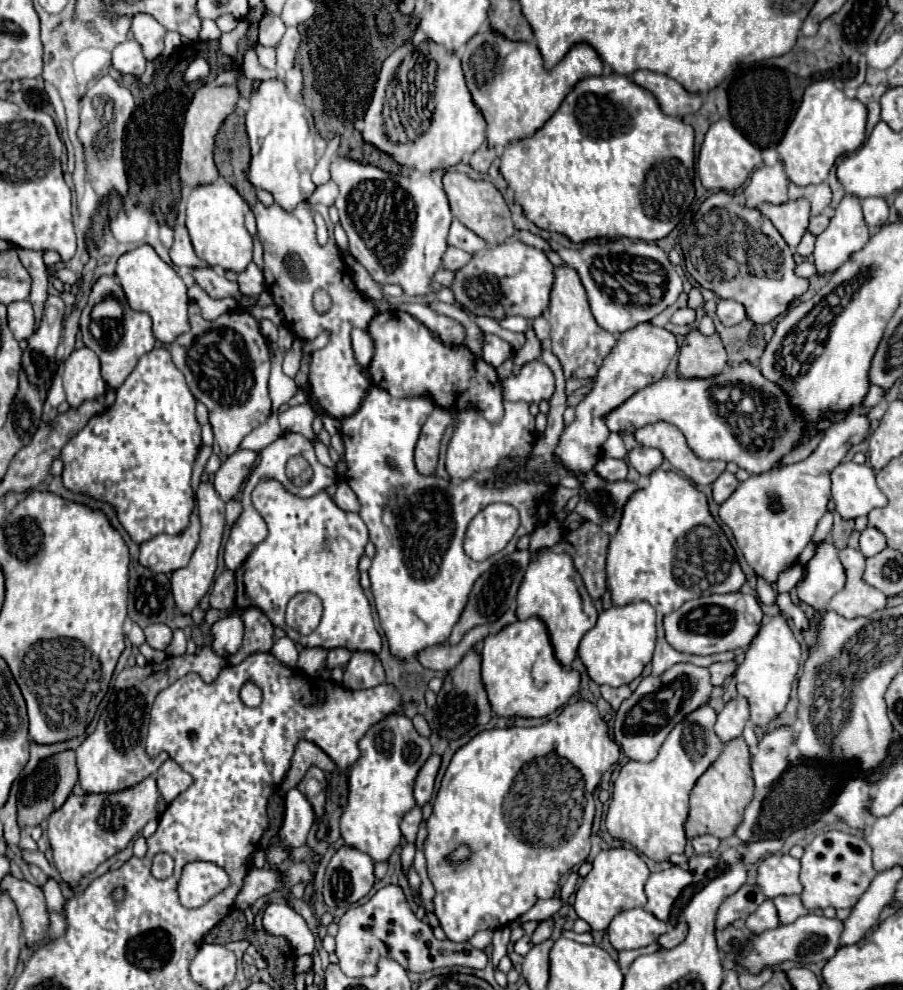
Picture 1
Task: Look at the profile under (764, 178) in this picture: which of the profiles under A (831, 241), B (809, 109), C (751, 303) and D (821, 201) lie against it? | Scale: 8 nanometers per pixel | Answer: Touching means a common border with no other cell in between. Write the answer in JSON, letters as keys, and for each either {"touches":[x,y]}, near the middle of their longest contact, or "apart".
{"A":"apart","B":{"touches":[784,172]},"C":{"touches":[748,206]},"D":{"touches":[787,191]}}

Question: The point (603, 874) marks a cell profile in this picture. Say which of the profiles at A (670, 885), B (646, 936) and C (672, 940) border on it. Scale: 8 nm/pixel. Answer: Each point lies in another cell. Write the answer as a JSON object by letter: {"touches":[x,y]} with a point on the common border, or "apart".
{"A":{"touches":[644,890]},"B":{"touches":[622,911]},"C":"apart"}

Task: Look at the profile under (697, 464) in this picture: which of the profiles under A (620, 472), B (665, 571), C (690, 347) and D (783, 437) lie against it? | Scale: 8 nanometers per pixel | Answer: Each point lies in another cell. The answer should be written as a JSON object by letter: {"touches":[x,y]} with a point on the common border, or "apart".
{"A":"apart","B":{"touches":[685,476]},"C":"apart","D":{"touches":[685,440]}}

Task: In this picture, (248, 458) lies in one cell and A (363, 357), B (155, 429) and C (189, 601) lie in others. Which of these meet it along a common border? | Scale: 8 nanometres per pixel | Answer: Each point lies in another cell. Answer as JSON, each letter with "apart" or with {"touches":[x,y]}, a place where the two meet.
{"A":"apart","B":"apart","C":{"touches":[216,492]}}

